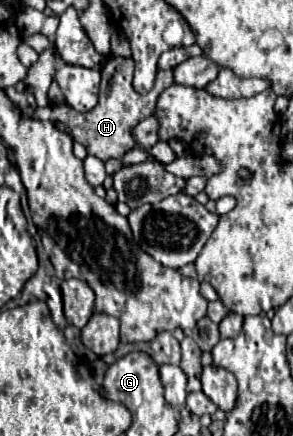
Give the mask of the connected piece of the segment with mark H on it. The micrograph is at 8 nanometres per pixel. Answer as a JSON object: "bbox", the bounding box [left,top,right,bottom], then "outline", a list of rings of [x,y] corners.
{"bbox":[52,57,174,161],"outline":[[[110,57],[102,69],[102,87],[100,87],[100,101],[92,111],[86,113],[78,113],[68,105],[60,105],[60,107],[52,107],[52,119],[58,119],[66,125],[70,125],[72,135],[76,141],[80,141],[88,155],[98,157],[100,161],[108,161],[108,159],[116,159],[120,155],[124,155],[126,151],[134,149],[136,139],[134,139],[134,127],[144,121],[146,117],[150,117],[154,113],[156,107],[156,99],[158,95],[174,83],[174,75],[172,69],[168,71],[158,71],[156,75],[156,83],[152,87],[152,91],[148,91],[146,95],[140,95],[134,87],[132,87],[132,73],[134,73],[134,59],[132,57]]]}

